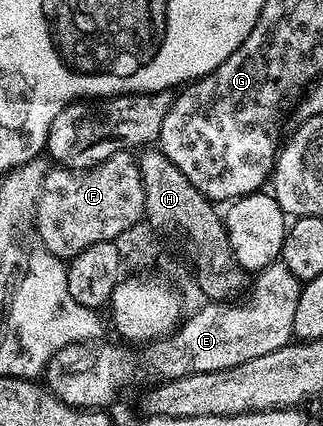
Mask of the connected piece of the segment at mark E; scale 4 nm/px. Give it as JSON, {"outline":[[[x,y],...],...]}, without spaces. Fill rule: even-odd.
{"outline":[[[274,262],[255,274],[248,291],[250,298],[243,298],[235,303],[209,300],[204,303],[205,306],[201,311],[194,312],[190,319],[189,317],[185,318],[174,333],[162,339],[145,342],[135,348],[137,351],[131,351],[133,349],[131,346],[122,345],[124,347],[119,347],[116,343],[108,343],[109,341],[66,345],[66,349],[54,353],[54,357],[48,362],[46,386],[60,400],[72,407],[104,409],[109,406],[107,403],[115,401],[116,394],[123,387],[130,386],[135,379],[163,381],[186,377],[194,373],[221,371],[242,365],[245,361],[272,353],[275,349],[287,346],[291,342],[295,306],[298,305],[298,297],[301,296],[301,286],[301,280],[294,277],[283,263]]]}

